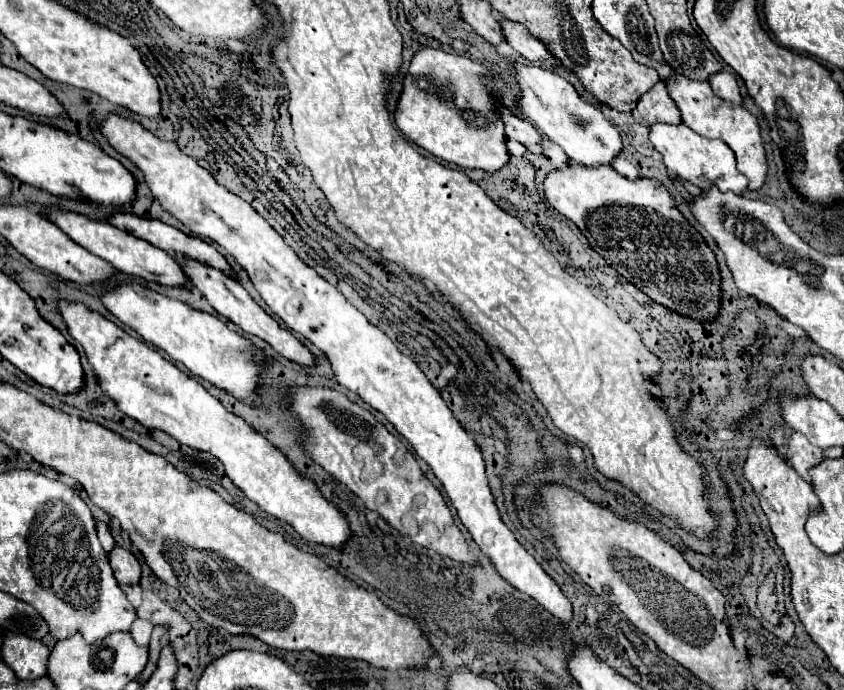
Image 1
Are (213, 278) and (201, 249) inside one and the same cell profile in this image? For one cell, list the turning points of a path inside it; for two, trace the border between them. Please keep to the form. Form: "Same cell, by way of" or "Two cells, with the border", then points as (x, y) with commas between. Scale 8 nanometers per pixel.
Two cells, with the border (174, 253), (182, 252), (183, 255), (194, 256), (195, 259), (211, 263), (213, 267), (219, 267), (219, 269), (222, 269), (229, 275), (236, 276)

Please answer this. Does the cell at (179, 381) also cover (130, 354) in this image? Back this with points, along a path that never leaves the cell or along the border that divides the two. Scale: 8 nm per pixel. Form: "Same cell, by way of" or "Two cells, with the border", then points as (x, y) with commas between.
Same cell, by way of (155, 371)

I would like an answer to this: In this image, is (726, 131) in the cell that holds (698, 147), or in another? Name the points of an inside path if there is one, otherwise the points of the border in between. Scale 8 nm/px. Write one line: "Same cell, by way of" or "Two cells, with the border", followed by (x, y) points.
Two cells, with the border (682, 123), (704, 138), (718, 139), (728, 144), (735, 154), (738, 170), (749, 180), (748, 187)

